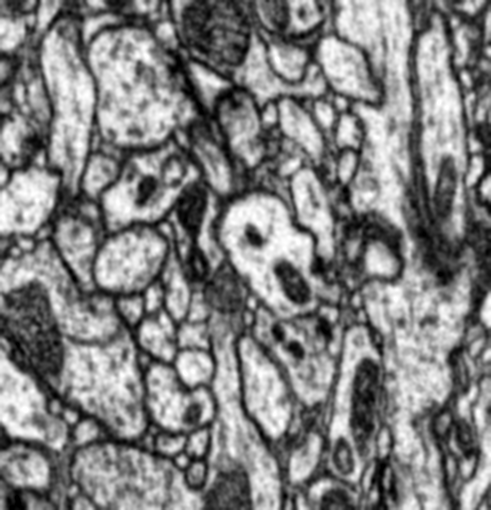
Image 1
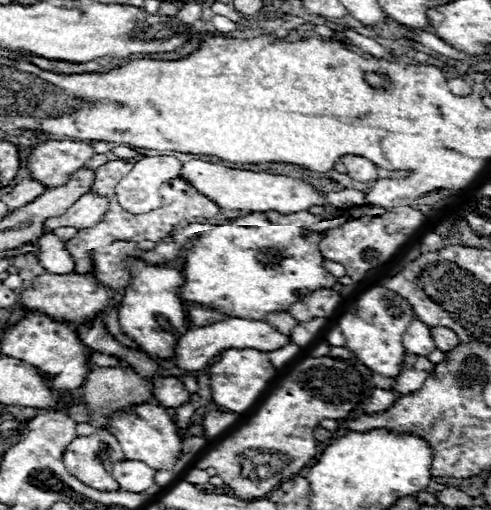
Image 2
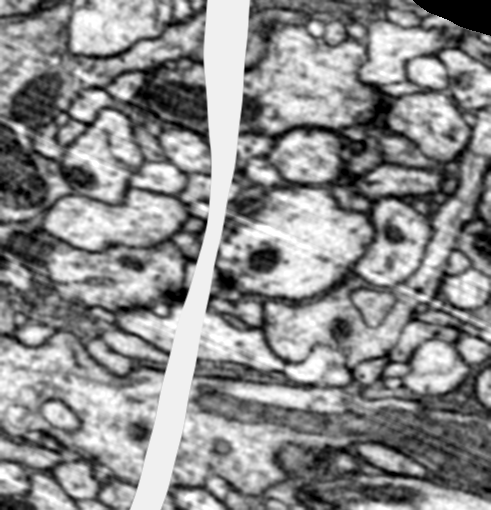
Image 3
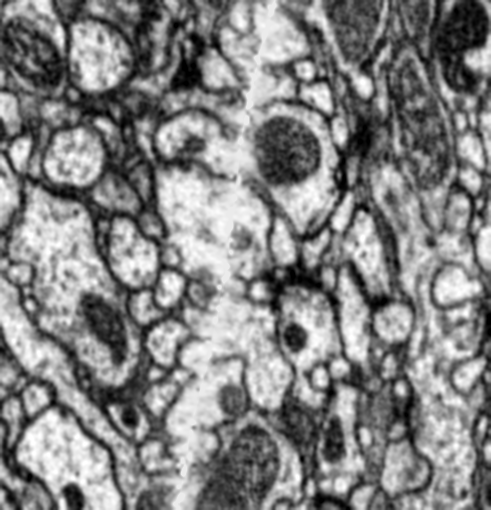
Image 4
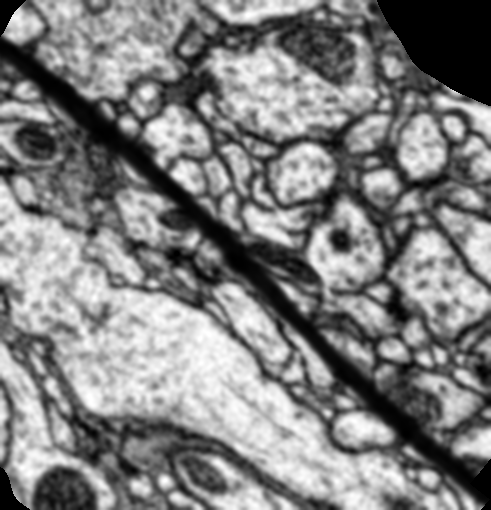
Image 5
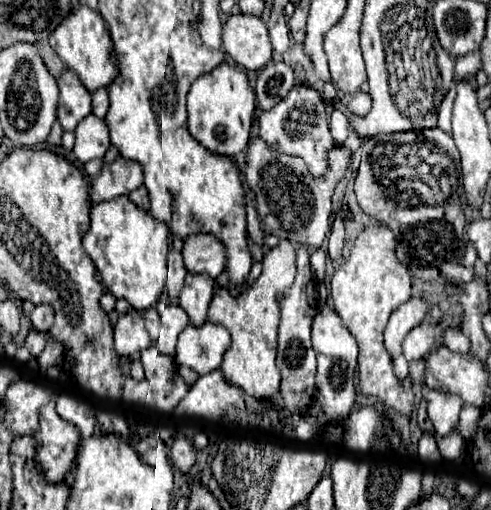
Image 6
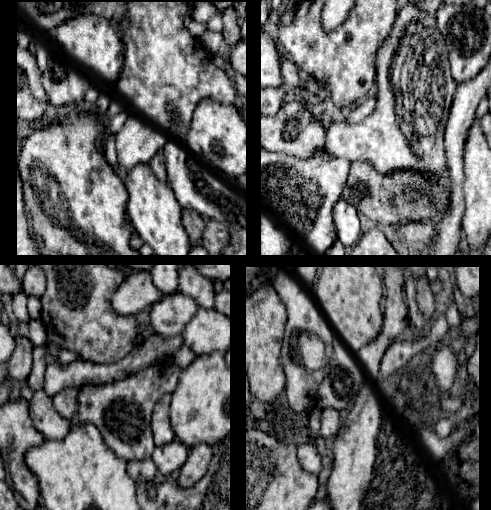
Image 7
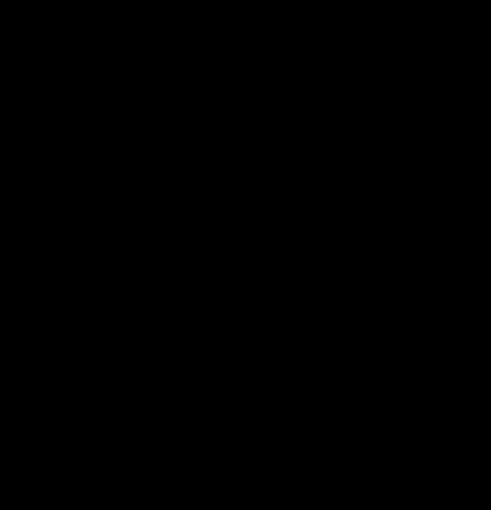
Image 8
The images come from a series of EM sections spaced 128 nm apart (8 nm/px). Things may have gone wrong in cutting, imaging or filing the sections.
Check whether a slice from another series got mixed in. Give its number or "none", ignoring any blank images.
none

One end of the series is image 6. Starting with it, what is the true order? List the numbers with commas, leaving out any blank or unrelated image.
6, 7, 4, 3, 2, 5, 1

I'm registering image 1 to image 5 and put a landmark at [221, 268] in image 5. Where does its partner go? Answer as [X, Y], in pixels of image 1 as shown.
[301, 277]

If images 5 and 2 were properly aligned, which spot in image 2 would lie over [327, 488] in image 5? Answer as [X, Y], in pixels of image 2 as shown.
[73, 76]

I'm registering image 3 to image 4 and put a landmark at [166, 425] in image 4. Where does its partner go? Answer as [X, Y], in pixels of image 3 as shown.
[106, 122]

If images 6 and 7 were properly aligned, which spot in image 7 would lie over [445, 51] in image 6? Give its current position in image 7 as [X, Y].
[455, 65]

